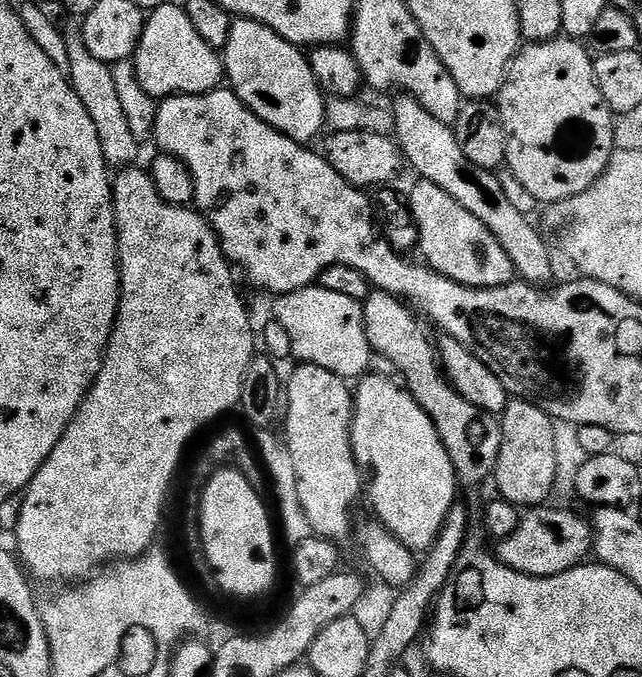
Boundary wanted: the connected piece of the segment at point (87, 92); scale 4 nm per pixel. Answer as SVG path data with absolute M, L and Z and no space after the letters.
M83 39L68 40L70 50L70 70L66 73L72 83L74 94L82 98L82 106L86 106L86 114L94 122L98 130L98 142L102 142L102 154L106 158L109 169L127 170L137 163L142 144L134 138L129 123L126 122L125 111L122 110L121 100L118 99L117 87L114 86L114 74L109 65L103 64L90 50L86 50Z

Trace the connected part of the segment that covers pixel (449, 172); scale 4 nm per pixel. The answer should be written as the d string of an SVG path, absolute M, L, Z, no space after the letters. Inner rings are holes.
M396 98L390 104L394 118L394 139L403 154L407 167L417 172L420 180L429 180L438 186L438 190L446 190L458 206L470 210L494 238L498 238L498 246L506 250L512 263L512 271L523 283L533 286L547 285L552 276L552 252L540 232L531 223L529 217L514 210L513 204L506 198L506 190L502 190L502 182L496 172L488 172L485 168L474 166L470 158L462 154L462 146L458 146L456 129L451 124L438 122L430 110L426 110L419 102L411 98Z

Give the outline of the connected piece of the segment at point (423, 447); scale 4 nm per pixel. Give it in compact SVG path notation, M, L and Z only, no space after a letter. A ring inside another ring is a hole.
M368 374L363 377L355 385L354 403L352 405L352 449L356 455L356 462L360 465L360 471L366 477L366 500L372 503L375 519L379 520L389 532L395 536L398 542L402 542L407 546L409 552L413 554L427 553L432 544L438 538L438 534L442 530L442 526L446 522L446 514L450 514L452 505L457 503L456 488L458 489L458 481L456 471L450 462L450 454L446 454L446 446L442 446L442 438L438 434L438 430L434 426L434 422L426 414L426 410L422 406L418 406L416 399L412 397L411 392L407 388L396 384L392 380L387 380L384 376L372 376Z

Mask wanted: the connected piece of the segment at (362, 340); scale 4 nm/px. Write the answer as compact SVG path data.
M313 286L275 297L274 303L274 319L286 329L293 357L299 363L313 364L349 382L359 381L371 369L368 367L374 361L374 353L366 338L361 301L346 298L346 294L338 294L335 290Z

